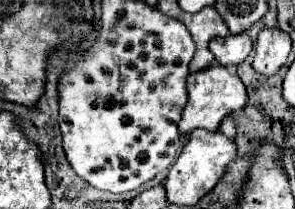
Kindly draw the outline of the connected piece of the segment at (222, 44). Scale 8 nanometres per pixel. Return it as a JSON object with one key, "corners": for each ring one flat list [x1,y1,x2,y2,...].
{"corners":[[241,33,241,35,229,35,225,39,213,39,213,43,209,43,209,49,219,65,229,67,245,61,245,57,253,49,253,43,247,33]]}

